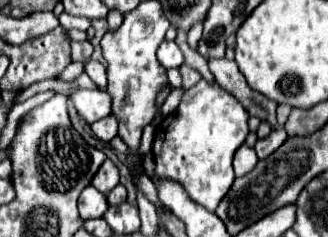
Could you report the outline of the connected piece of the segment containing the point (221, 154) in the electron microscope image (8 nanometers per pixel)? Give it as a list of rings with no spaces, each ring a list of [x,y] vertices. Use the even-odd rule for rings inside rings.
[[[202,78],[186,90],[180,106],[156,126],[152,144],[156,178],[180,182],[196,204],[214,212],[234,182],[232,154],[236,154],[248,136],[248,118],[248,110],[228,90]]]

